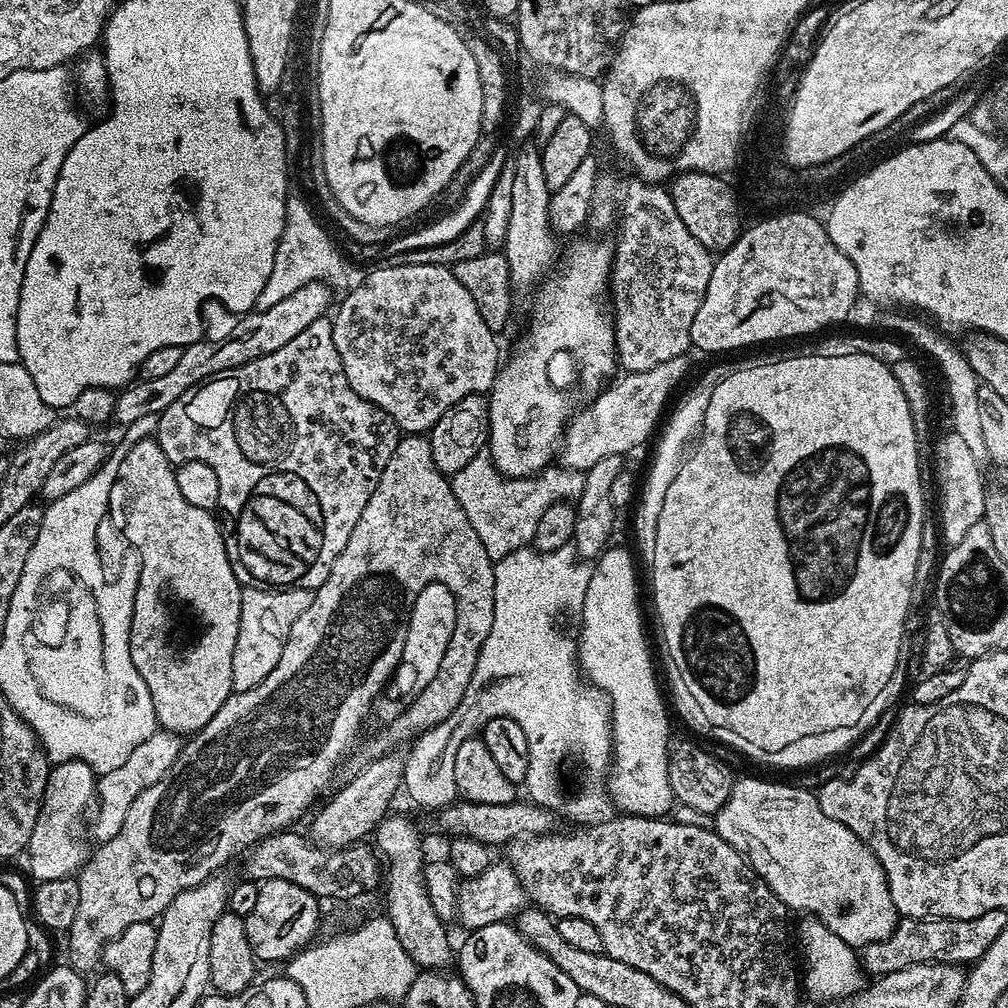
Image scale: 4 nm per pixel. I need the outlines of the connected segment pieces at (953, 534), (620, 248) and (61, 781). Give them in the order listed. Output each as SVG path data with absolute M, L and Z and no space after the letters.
M948 430L936 444L932 456L936 459L936 484L940 487L940 520L938 532L945 545L962 542L966 530L984 518L984 476L982 466L970 455L970 449L953 430Z
M603 175L597 181L598 194L592 204L592 214L590 217L591 223L596 224L610 224L614 220L614 208L618 209L620 218L620 228L618 230L618 242L614 244L613 249L613 263L612 275L609 281L610 296L614 298L614 306L612 305L613 328L616 332L616 352L617 363L621 366L623 371L629 372L645 372L653 369L661 362L668 362L674 357L685 355L691 349L692 335L690 329L694 324L694 317L698 314L698 309L702 306L702 300L705 297L706 289L710 284L710 274L713 273L713 266L715 264L713 255L708 248L702 246L694 234L683 225L678 211L676 210L673 200L671 199L669 191L662 186L651 185L647 181L641 180L634 176L630 178L616 178L614 176Z
M67 760L49 771L44 804L40 808L38 822L34 822L34 830L26 849L33 881L61 880L79 873L83 868L90 855L90 848L84 845L80 837L80 819L84 816L84 807L96 799L97 779L97 773L81 760Z

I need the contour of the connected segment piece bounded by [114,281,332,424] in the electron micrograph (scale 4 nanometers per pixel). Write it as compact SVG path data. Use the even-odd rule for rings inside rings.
M310 282L309 285L302 286L275 306L243 313L228 336L222 340L208 341L208 338L201 338L185 346L181 361L169 373L152 379L137 379L117 395L115 423L136 424L147 416L158 416L170 406L170 403L176 402L186 390L214 376L223 375L230 369L245 365L254 358L274 353L279 347L286 345L292 338L296 338L306 330L311 322L321 320L327 315L326 310L332 300L330 292L332 292L331 287L325 282Z

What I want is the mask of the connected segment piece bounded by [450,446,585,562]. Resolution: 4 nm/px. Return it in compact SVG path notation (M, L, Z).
M485 446L450 479L459 505L482 539L487 556L495 562L533 543L539 519L550 505L579 500L585 486L585 471L549 466L536 477L506 477L493 463L491 449Z

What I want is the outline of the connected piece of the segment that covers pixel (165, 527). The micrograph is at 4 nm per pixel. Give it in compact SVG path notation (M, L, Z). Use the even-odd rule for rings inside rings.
M155 438L140 440L121 460L116 464L116 481L110 486L110 502L108 503L108 515L110 524L116 527L117 533L123 534L128 541L140 551L140 577L138 578L138 590L134 598L134 610L132 611L132 629L130 630L130 650L134 658L134 666L138 674L146 682L150 690L150 698L154 702L157 725L165 732L177 734L195 734L218 714L222 702L232 695L232 663L234 662L234 642L238 642L238 630L240 629L240 593L242 585L234 574L234 570L228 561L224 534L218 523L217 517L212 512L198 510L198 506L190 506L186 498L178 490L176 481L176 468L169 463L162 446Z

